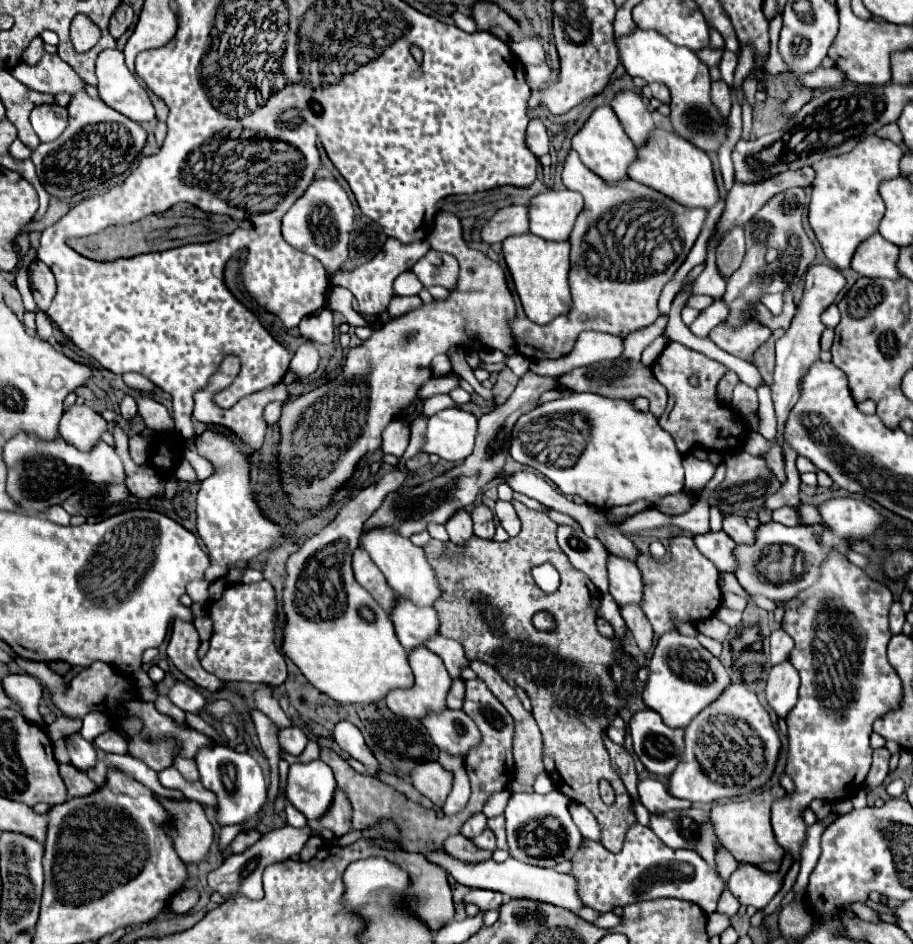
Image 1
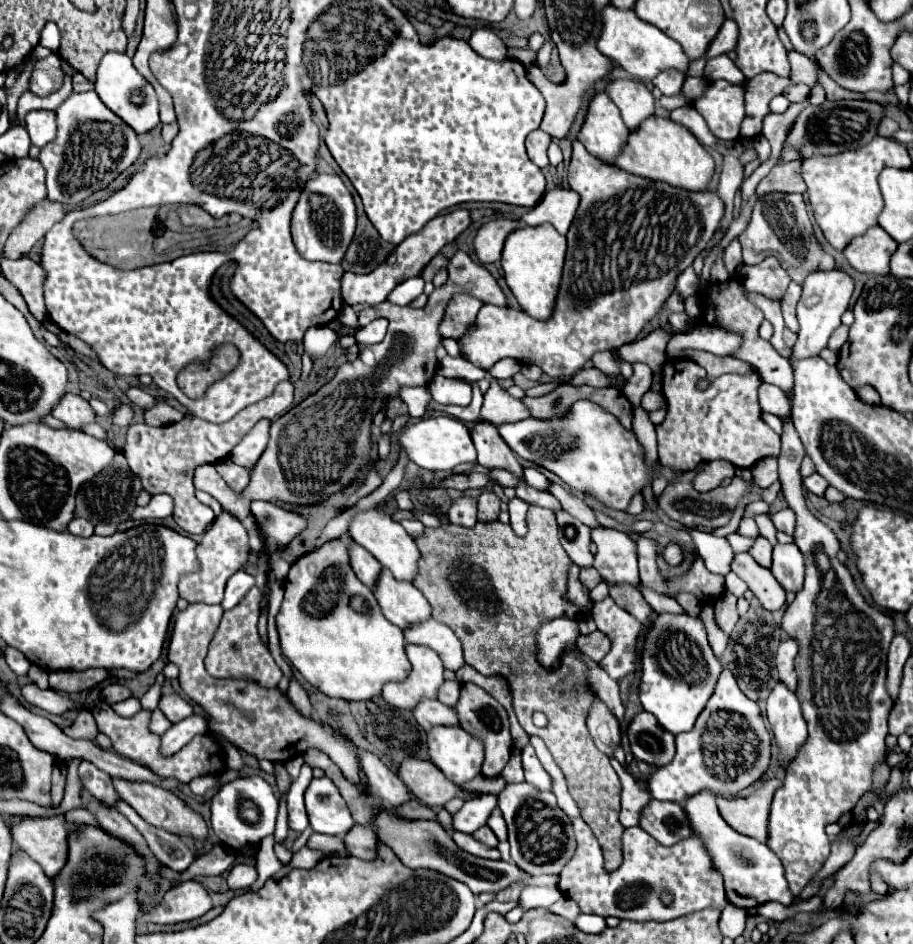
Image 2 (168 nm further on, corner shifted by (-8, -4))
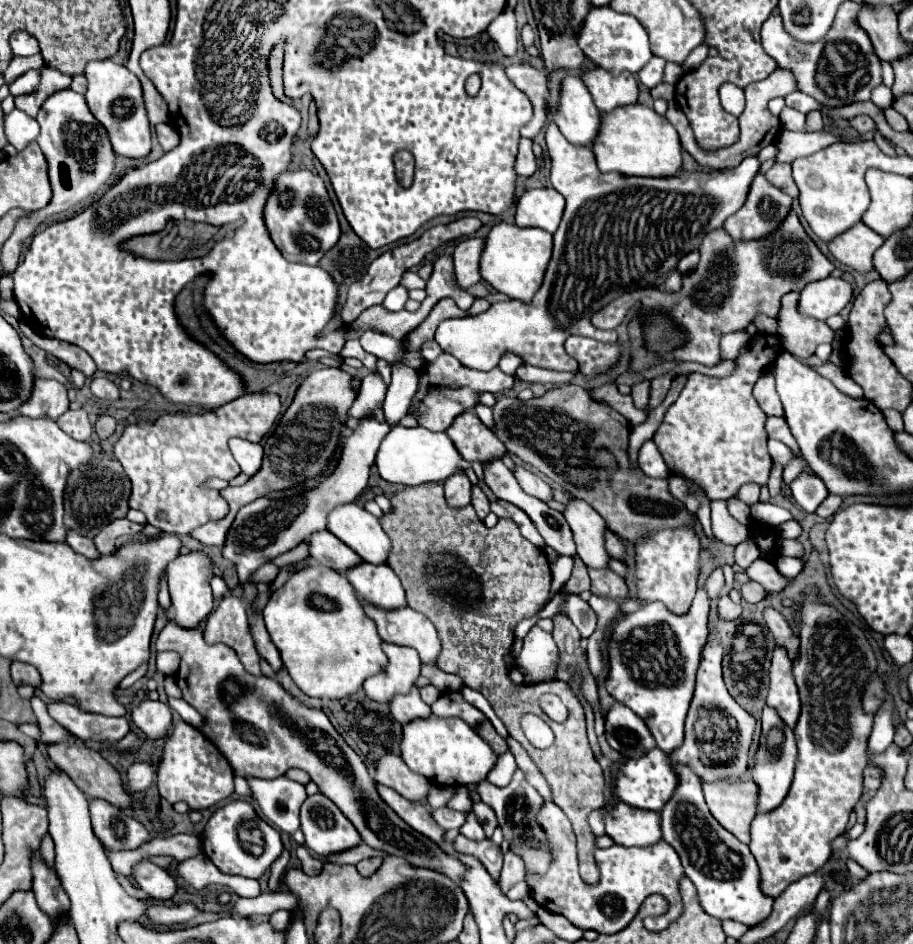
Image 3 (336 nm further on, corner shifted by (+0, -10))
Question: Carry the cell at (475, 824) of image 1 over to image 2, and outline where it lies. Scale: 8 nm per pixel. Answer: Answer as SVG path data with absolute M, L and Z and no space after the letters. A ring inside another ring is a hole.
M480 794L478 798L464 802L464 806L454 814L454 830L474 834L480 826L488 822L488 814L494 808L496 808L494 794Z

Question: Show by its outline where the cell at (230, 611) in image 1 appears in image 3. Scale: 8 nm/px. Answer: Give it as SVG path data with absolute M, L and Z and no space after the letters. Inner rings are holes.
M228 596L224 598L218 608L206 618L206 628L204 628L204 640L208 644L222 642L230 648L236 650L240 662L244 668L260 676L260 656L254 648L250 624L248 624L248 612L246 604L240 598Z

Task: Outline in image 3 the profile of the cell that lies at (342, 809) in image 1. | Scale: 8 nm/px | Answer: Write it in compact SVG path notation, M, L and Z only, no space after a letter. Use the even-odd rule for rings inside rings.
M368 858L368 860L358 862L356 870L360 872L360 876L368 878L368 876L372 876L372 874L374 874L374 872L380 868L380 864L382 864L382 860L380 860L380 858Z

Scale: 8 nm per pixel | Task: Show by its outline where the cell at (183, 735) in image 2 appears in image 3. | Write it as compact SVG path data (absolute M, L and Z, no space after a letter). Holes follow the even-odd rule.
M142 762L142 764L132 764L128 770L128 782L126 782L126 792L136 794L142 792L150 786L154 778L154 764L152 762Z

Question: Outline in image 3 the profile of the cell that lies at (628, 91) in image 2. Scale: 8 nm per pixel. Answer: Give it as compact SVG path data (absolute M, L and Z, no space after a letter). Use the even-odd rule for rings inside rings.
M592 68L582 74L582 82L592 94L596 108L602 112L638 102L638 84L630 72L612 76L612 72L604 72L604 68Z

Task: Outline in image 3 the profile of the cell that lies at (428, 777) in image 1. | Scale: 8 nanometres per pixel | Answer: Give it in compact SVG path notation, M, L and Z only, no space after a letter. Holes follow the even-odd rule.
M396 754L382 756L376 762L374 780L378 784L384 784L384 786L396 790L406 800L412 800L412 802L424 800L428 796L428 790L430 790L430 782L424 780L424 776L412 772L404 764L404 760L400 756L396 756Z

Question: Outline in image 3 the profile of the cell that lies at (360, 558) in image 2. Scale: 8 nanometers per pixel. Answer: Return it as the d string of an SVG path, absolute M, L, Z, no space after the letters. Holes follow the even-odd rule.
M328 530L314 532L308 538L308 550L318 564L324 564L336 572L346 572L362 562L356 552L352 552L346 544L340 544L340 540L336 540L336 536L332 536Z

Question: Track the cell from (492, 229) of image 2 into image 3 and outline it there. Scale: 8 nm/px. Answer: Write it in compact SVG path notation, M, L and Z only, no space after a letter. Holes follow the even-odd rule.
M468 238L468 240L462 240L452 254L456 284L462 290L468 290L470 286L482 280L478 270L482 248L484 248L484 238Z

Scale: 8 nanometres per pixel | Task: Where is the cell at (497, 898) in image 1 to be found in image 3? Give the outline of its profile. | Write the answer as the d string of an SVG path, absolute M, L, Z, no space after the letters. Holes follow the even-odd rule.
M508 850L504 854L504 868L502 868L502 876L500 876L502 892L508 892L516 882L524 880L524 874L526 874L524 860L520 860L520 856L516 856L514 852Z

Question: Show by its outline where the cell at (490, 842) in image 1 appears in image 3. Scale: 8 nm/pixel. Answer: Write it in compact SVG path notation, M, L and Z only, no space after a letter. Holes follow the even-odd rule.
M468 814L468 820L464 822L464 828L460 828L460 834L464 834L470 840L484 840L484 830L480 828L480 822L476 820L476 814Z

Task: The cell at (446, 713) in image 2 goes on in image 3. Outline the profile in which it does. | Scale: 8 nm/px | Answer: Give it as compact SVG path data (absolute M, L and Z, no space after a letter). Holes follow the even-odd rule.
M412 688L412 692L404 696L394 696L394 700L390 700L388 706L390 706L392 718L400 724L408 724L416 718L424 718L430 714L430 706L422 702L418 688Z

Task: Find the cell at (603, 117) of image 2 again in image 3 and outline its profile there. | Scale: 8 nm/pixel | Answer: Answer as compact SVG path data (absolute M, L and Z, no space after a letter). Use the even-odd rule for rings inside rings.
M564 76L560 82L560 100L554 112L560 132L576 146L592 146L600 128L600 110L578 76Z

